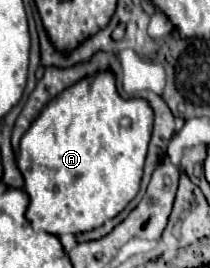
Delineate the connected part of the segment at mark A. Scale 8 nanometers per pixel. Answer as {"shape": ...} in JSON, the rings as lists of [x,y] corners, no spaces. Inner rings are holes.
{"shape":[[[109,69],[87,75],[51,99],[21,137],[17,155],[17,167],[25,179],[23,189],[31,199],[27,219],[33,223],[33,227],[53,235],[81,233],[101,227],[107,219],[113,219],[117,213],[121,213],[139,191],[153,119],[155,113],[147,101],[141,97],[123,99],[119,95],[115,73]],[[123,117],[131,119],[131,127],[121,127]]]}

